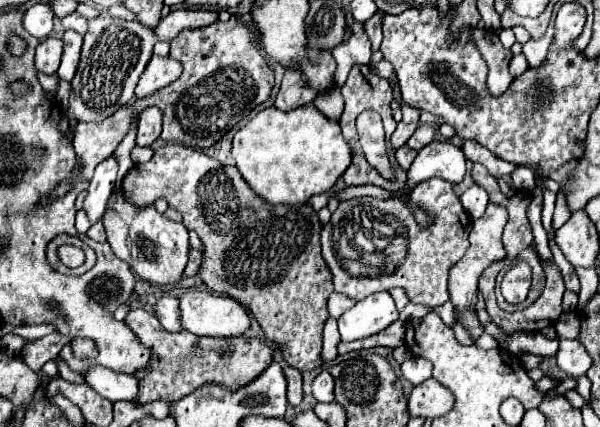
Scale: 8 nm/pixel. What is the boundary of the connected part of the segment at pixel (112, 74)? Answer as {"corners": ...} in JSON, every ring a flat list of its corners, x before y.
{"corners":[[96,16,88,20,82,58,72,80,68,112,78,122,102,122,118,108,126,106,134,98,134,88,152,58,152,48,156,42,160,42,156,30,150,30,138,22,112,16]]}

